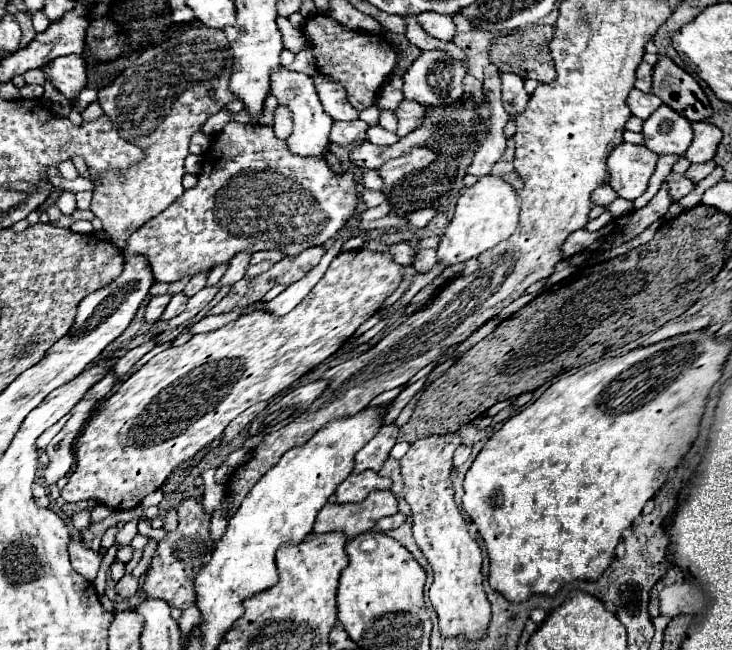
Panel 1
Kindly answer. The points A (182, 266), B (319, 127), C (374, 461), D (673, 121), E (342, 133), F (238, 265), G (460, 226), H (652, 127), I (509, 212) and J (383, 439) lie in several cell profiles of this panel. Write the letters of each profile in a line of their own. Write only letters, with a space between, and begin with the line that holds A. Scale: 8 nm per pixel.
A
B
C J
D H
E
F
G I

